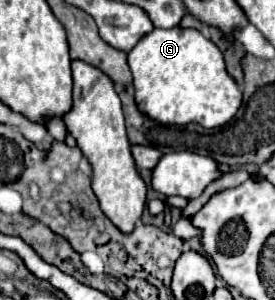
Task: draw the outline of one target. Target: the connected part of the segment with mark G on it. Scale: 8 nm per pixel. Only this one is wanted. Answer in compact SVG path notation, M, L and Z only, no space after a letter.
M153 29L127 53L127 63L133 73L137 107L159 123L223 127L241 107L241 91L225 71L223 53L197 29Z

